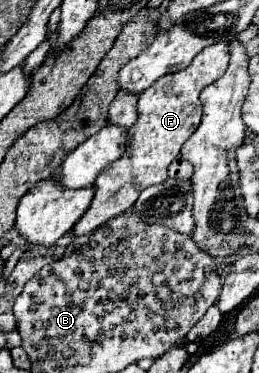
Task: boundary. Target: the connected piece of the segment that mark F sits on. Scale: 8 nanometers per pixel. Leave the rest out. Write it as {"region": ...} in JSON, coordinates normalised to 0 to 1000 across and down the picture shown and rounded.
{"region":[[[838,113],[822,123],[799,123],[776,145],[761,145],[714,188],[614,209],[575,241],[560,241],[537,257],[537,322],[498,343],[498,381],[483,413],[375,472],[367,531],[344,563],[290,595],[274,617],[282,633],[351,627],[421,584],[490,568],[560,504],[645,483],[653,440],[683,424],[714,375],[768,343],[784,311],[768,268],[776,241],[815,220],[846,214],[869,198],[876,172],[876,118]]]}

